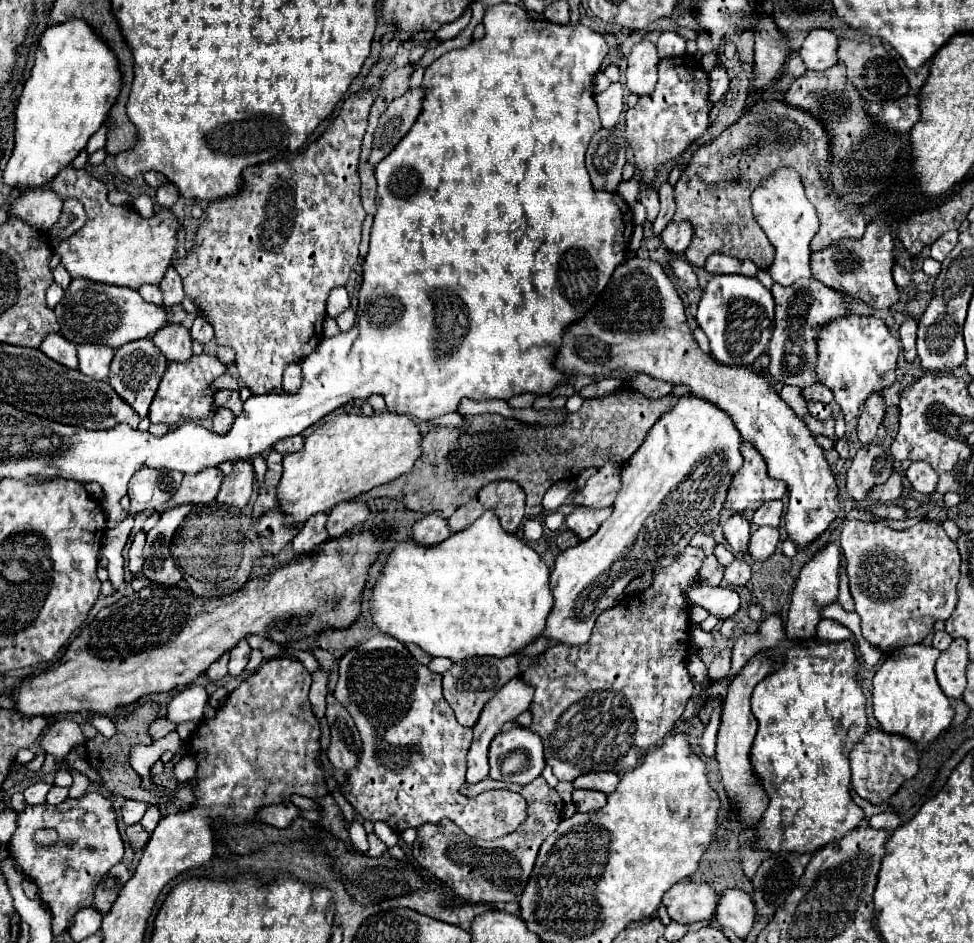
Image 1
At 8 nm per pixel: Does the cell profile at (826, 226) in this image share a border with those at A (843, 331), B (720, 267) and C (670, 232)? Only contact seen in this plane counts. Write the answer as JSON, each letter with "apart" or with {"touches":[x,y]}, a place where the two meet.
{"A":"apart","B":{"touches":[732,257]},"C":{"touches":[691,235]}}

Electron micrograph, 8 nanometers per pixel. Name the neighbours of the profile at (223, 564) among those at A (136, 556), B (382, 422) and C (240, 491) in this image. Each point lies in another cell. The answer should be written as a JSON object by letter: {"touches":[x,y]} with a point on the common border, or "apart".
{"A":"apart","B":{"touches":[287,519]},"C":{"touches":[228,505]}}

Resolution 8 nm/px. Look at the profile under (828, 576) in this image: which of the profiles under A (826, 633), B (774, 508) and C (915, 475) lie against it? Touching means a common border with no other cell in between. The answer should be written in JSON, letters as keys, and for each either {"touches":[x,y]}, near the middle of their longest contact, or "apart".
{"A":{"touches":[816,626]},"B":"apart","C":"apart"}

